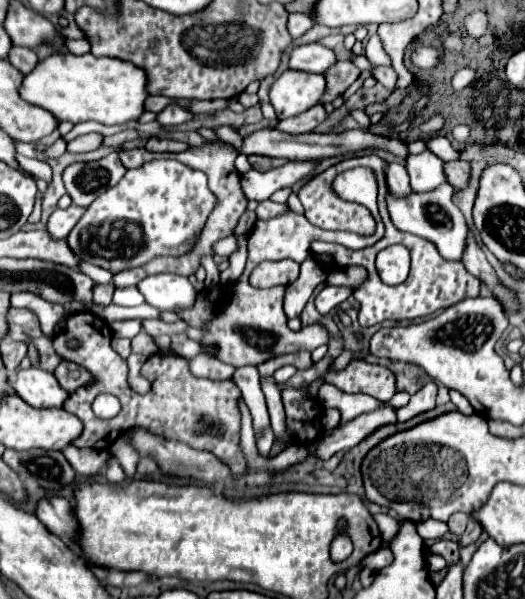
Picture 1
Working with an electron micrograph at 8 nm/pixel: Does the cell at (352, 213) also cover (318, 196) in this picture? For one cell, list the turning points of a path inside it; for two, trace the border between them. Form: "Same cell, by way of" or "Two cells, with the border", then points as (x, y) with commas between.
Same cell, by way of (319, 192)

